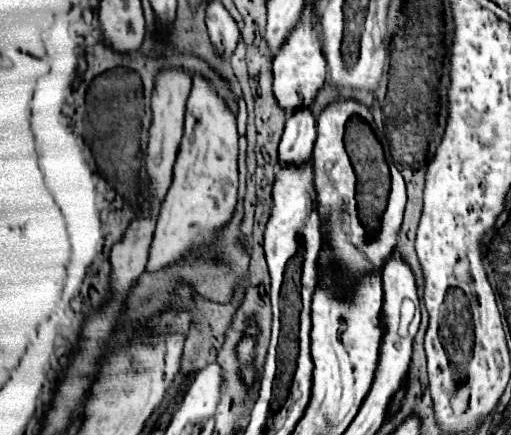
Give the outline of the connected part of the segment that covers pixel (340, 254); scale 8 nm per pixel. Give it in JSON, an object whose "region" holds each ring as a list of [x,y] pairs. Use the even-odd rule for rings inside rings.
{"region":[[[338,99],[328,103],[320,117],[318,117],[318,137],[314,143],[314,163],[316,163],[316,191],[318,191],[318,209],[322,217],[322,233],[328,237],[328,245],[334,251],[334,257],[338,261],[348,261],[348,267],[352,271],[368,271],[368,269],[382,269],[384,261],[392,253],[398,237],[398,229],[402,225],[402,213],[406,201],[388,201],[382,217],[380,217],[380,227],[376,225],[376,213],[358,213],[358,203],[356,203],[356,173],[354,167],[346,155],[344,149],[344,125],[346,121],[358,115],[364,121],[372,125],[372,113],[370,109],[356,101],[356,99]],[[368,229],[376,229],[376,233],[368,233]]]}

